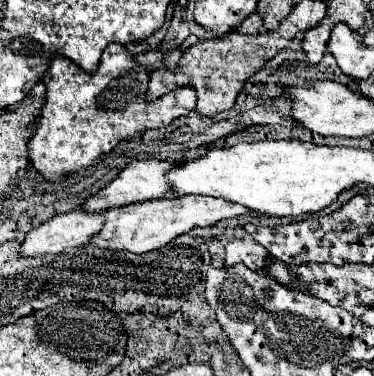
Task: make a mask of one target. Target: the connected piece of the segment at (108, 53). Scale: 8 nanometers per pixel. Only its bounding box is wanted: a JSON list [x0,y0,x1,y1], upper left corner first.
[27,43,197,183]

